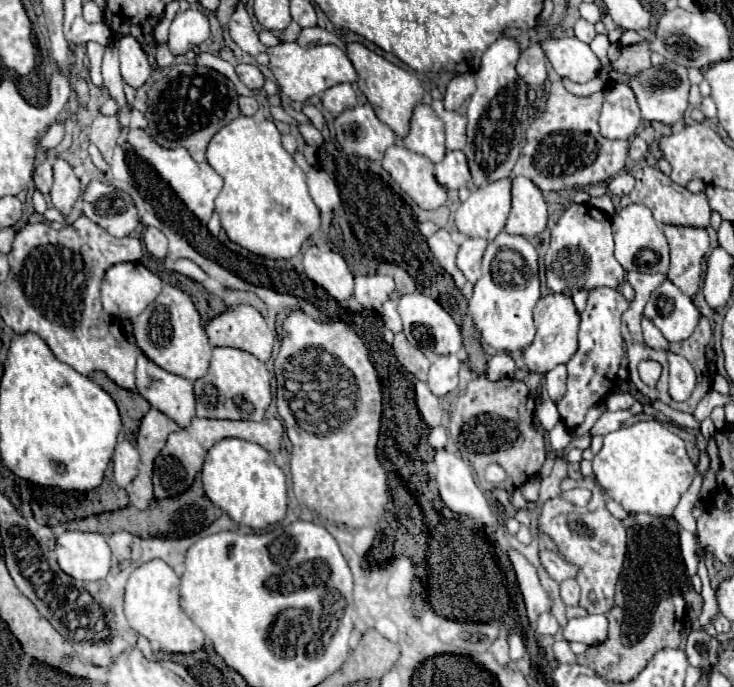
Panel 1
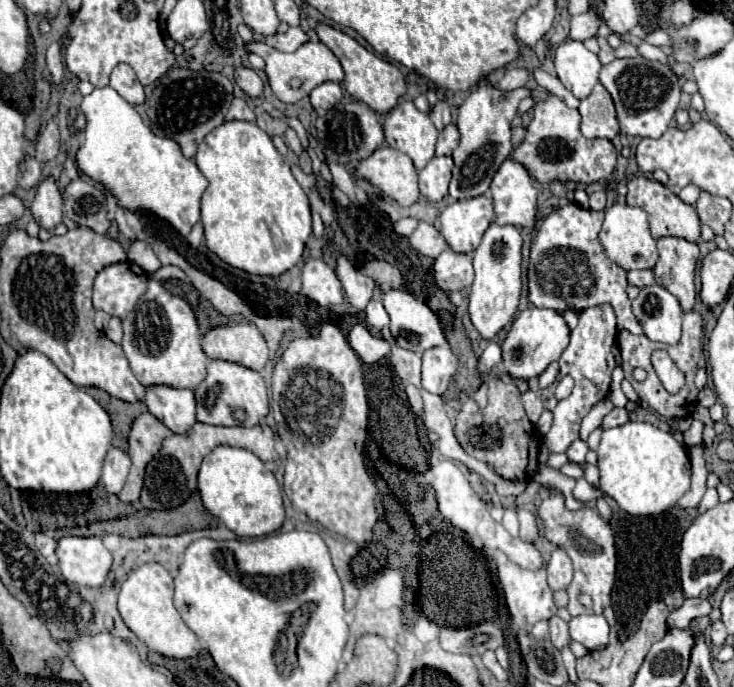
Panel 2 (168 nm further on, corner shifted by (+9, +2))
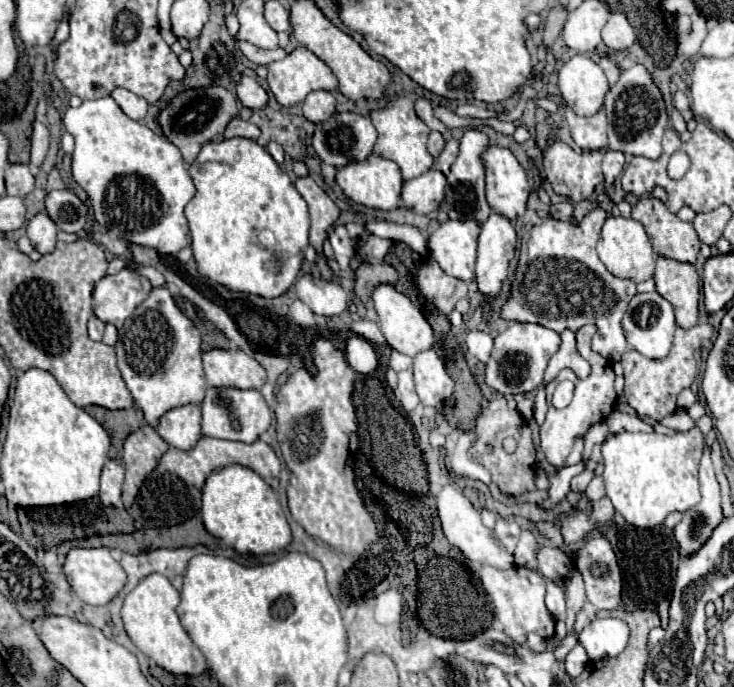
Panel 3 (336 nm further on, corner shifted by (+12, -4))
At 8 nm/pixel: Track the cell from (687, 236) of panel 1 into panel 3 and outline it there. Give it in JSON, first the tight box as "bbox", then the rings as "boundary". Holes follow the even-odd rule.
{"bbox":[654,257,700,329],"boundary":[[[658,257],[654,281],[656,291],[666,301],[672,303],[678,327],[692,329],[698,321],[698,299],[700,299],[700,277],[694,265]]]}

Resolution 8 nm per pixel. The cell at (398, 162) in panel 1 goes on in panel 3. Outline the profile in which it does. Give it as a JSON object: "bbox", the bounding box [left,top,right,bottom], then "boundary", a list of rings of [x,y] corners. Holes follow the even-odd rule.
{"bbox":[336,155,402,211],"boundary":[[[370,155],[364,161],[354,161],[352,165],[346,165],[344,169],[338,169],[336,183],[342,189],[342,193],[352,199],[354,203],[360,203],[370,209],[382,209],[390,211],[400,205],[400,191],[402,191],[402,173],[400,167],[394,161],[382,159],[378,155]]]}

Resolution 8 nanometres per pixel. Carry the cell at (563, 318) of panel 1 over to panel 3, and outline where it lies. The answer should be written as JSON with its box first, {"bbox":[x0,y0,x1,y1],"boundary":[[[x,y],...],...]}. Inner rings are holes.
{"bbox":[486,323,560,397],"boundary":[[[510,323],[500,335],[494,337],[494,349],[486,361],[486,385],[504,397],[534,391],[544,381],[548,359],[558,351],[560,335],[536,323]]]}

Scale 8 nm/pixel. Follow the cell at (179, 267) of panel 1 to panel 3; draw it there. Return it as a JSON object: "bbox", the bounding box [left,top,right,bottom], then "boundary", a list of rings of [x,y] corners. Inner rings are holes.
{"bbox":[116,287,206,429],"boundary":[[[166,287],[152,289],[150,297],[138,305],[132,317],[124,323],[116,343],[118,369],[142,409],[148,425],[156,429],[158,419],[174,407],[200,403],[206,393],[206,379],[202,371],[200,333],[192,321],[176,307]]]}

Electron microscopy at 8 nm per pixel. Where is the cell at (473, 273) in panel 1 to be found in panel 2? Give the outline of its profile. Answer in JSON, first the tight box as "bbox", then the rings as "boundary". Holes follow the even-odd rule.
{"bbox":[433,251,473,291],"boundary":[[[443,251],[433,265],[433,277],[443,291],[467,289],[473,283],[473,265],[471,255],[457,251]]]}

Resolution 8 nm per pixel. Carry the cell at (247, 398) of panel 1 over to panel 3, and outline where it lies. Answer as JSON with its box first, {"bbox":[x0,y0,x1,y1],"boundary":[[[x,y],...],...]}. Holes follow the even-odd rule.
{"bbox":[202,387,272,443],"boundary":[[[210,387],[206,391],[204,401],[202,401],[202,433],[206,437],[252,443],[270,427],[270,421],[272,421],[270,407],[266,405],[264,397],[256,389],[240,391],[240,389],[214,389],[214,387]]]}

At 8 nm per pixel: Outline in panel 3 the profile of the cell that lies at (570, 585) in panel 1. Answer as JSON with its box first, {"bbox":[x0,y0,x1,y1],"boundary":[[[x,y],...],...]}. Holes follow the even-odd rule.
{"bbox":[536,547,568,577],"boundary":[[[540,547],[536,553],[538,569],[544,577],[566,577],[568,575],[568,555],[554,547]]]}

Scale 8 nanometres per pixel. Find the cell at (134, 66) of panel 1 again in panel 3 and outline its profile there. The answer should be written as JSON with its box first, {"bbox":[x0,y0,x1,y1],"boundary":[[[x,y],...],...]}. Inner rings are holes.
{"bbox":[112,87,148,121],"boundary":[[[116,87],[116,89],[112,91],[112,99],[120,105],[120,109],[122,109],[130,119],[140,121],[140,119],[144,119],[144,117],[146,117],[148,103],[146,103],[142,97],[134,95],[132,91],[122,89],[122,87]]]}

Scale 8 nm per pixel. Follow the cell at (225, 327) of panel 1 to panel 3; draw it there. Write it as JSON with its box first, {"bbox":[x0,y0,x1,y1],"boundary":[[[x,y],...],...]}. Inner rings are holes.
{"bbox":[202,349,266,389],"boundary":[[[212,349],[202,355],[202,363],[210,387],[260,389],[266,383],[266,371],[262,365],[240,349]]]}

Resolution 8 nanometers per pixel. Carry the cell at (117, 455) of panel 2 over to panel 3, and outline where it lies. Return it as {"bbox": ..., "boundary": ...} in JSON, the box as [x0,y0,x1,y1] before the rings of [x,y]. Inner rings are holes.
{"bbox":[100,461,124,507],"boundary":[[[106,461],[100,479],[100,501],[104,507],[122,507],[122,483],[124,483],[124,467],[118,461]]]}

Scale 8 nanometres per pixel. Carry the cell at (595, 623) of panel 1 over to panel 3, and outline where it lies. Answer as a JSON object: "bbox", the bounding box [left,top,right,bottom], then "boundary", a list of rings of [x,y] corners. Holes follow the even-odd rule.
{"bbox":[578,617,630,661],"boundary":[[[606,617],[594,619],[582,633],[578,633],[578,641],[584,645],[592,661],[600,661],[622,653],[628,643],[628,635],[630,629],[622,619]]]}

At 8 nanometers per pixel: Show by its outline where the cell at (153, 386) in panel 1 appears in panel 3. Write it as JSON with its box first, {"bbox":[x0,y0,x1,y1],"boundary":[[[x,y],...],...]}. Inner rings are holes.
{"bbox":[158,405,202,451],"boundary":[[[182,405],[162,415],[158,423],[158,433],[168,441],[170,447],[190,451],[202,437],[200,431],[200,407]]]}

